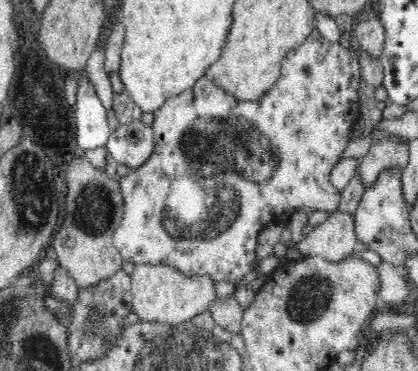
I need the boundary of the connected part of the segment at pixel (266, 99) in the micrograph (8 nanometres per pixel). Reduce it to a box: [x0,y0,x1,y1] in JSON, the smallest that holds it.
[113,35,361,284]

